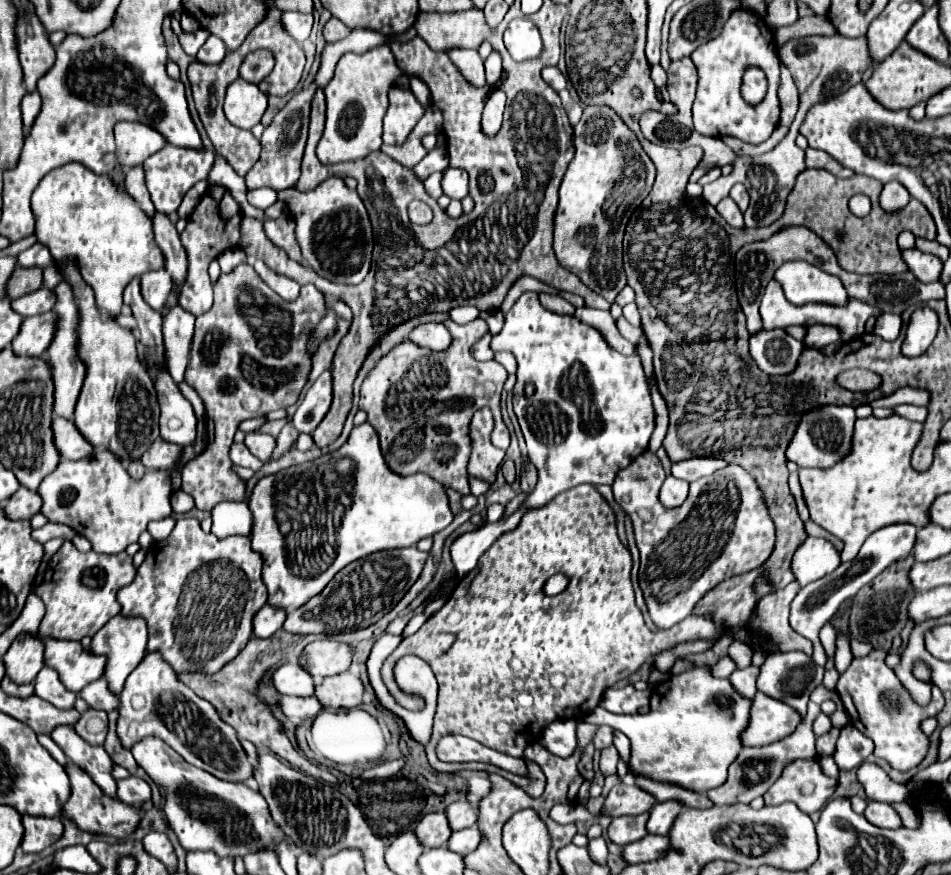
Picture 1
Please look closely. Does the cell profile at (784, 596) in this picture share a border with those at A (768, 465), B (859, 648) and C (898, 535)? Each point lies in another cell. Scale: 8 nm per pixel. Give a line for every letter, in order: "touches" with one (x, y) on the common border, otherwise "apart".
A: touches (786, 586)
B: apart
C: touches (792, 627)

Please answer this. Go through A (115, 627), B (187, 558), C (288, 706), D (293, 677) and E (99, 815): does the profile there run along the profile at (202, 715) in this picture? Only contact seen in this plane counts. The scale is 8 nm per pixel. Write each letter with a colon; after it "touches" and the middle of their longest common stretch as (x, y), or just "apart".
A: touches (131, 672)
B: touches (166, 660)
C: apart
D: apart
E: apart

